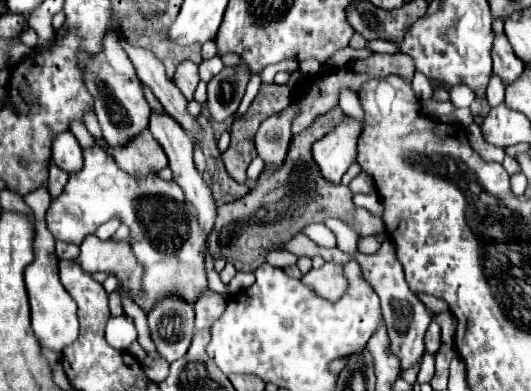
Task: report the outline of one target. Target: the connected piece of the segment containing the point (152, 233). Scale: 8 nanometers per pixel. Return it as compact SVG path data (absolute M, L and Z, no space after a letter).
M100 147L86 149L84 167L70 175L62 195L50 203L46 211L46 225L54 239L80 245L88 233L94 233L114 215L130 227L130 245L138 261L144 265L144 297L136 303L146 313L166 295L180 295L188 303L194 303L198 293L208 289L204 269L204 235L200 233L194 207L190 207L184 199L178 183L164 181L156 175L138 179L122 171Z

